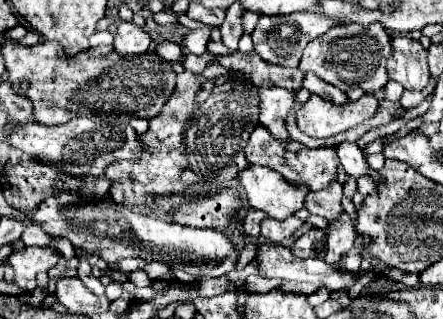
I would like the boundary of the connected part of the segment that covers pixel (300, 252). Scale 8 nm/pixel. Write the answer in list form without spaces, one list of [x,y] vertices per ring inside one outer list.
[[[312,228],[304,236],[300,236],[294,242],[292,252],[300,258],[324,258],[326,256],[326,234],[324,234],[324,230]]]

